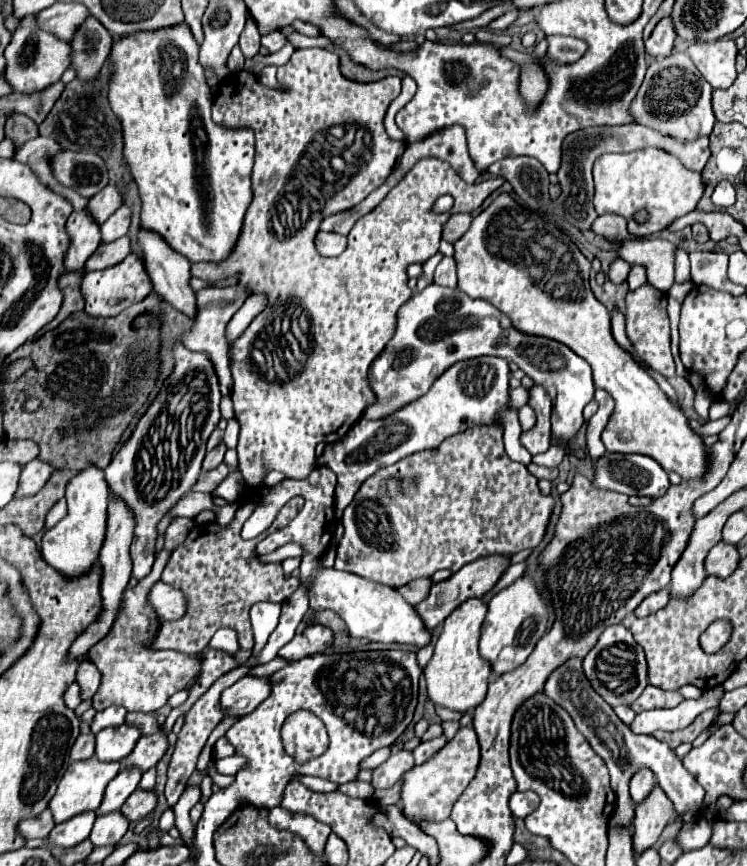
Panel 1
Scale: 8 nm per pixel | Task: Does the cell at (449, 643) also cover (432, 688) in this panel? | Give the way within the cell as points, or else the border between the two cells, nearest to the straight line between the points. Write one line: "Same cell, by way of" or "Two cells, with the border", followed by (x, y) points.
Same cell, by way of (446, 667)

